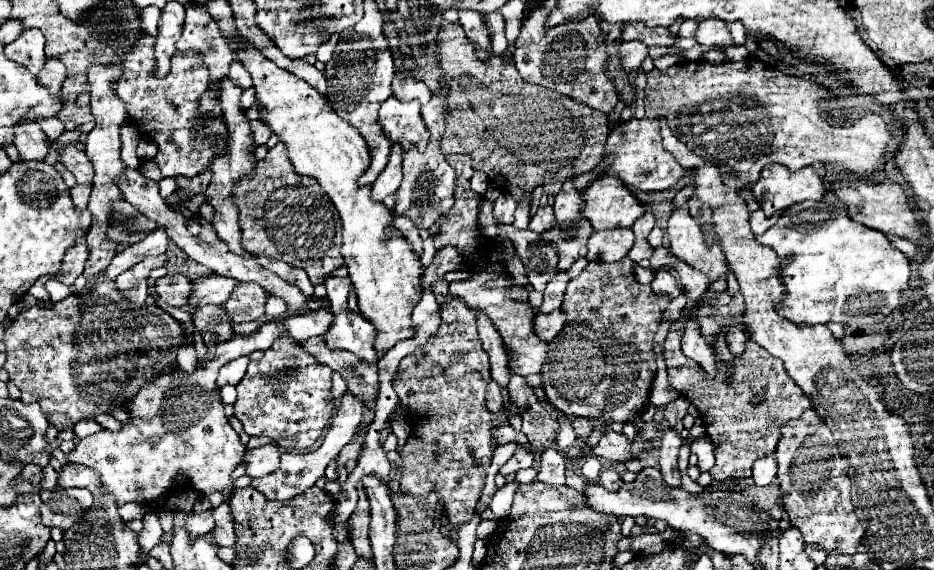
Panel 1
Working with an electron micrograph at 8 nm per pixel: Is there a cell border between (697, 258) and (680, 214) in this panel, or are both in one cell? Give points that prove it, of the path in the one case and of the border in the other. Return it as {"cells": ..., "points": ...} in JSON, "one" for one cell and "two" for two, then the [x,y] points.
{"cells":"one","points":[[685,238]]}

